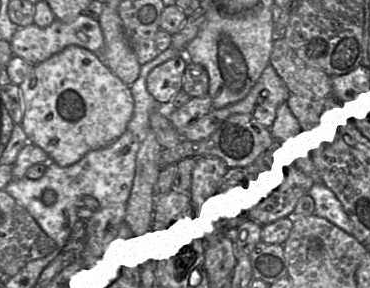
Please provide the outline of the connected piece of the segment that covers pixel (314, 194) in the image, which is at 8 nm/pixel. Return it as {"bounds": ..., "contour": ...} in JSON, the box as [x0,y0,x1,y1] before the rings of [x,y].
{"bounds":[305,180,353,234],"contour":[[[317,180],[308,182],[305,191],[314,201],[314,214],[327,219],[345,232],[353,234],[353,224],[335,194]]]}

